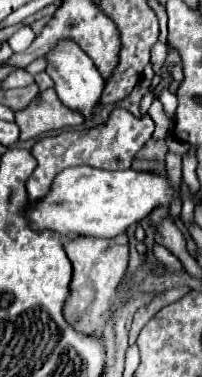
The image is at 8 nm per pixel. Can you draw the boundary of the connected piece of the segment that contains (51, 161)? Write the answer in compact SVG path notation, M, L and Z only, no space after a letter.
M116 108L104 124L98 124L92 128L80 128L72 132L62 132L58 136L46 136L38 140L32 148L32 156L36 158L38 166L26 182L28 198L30 200L42 198L48 192L52 178L60 170L76 166L76 164L88 164L102 170L128 170L138 150L152 138L152 132L154 132L154 120L148 114L134 116L126 108Z

